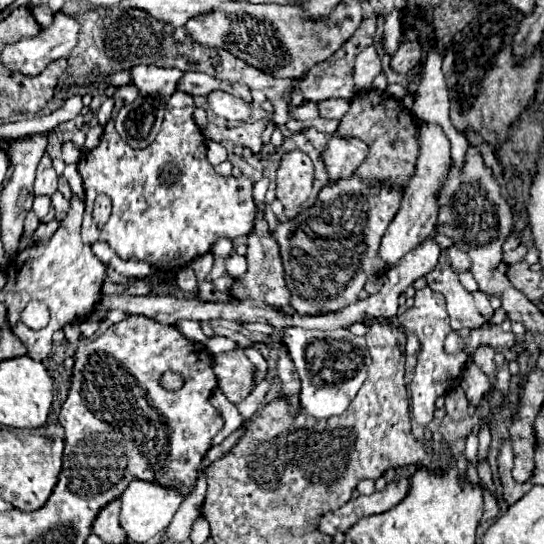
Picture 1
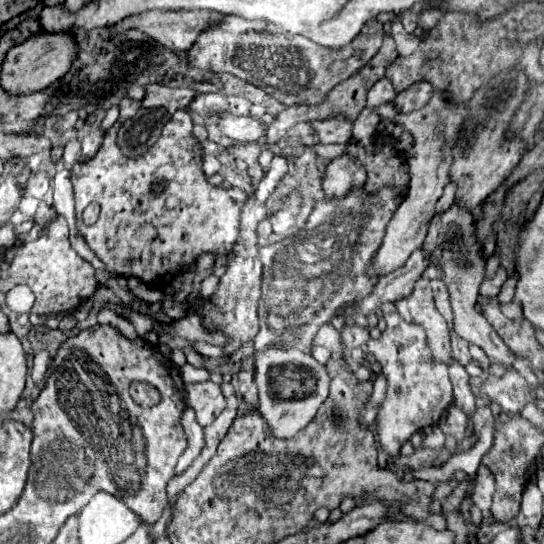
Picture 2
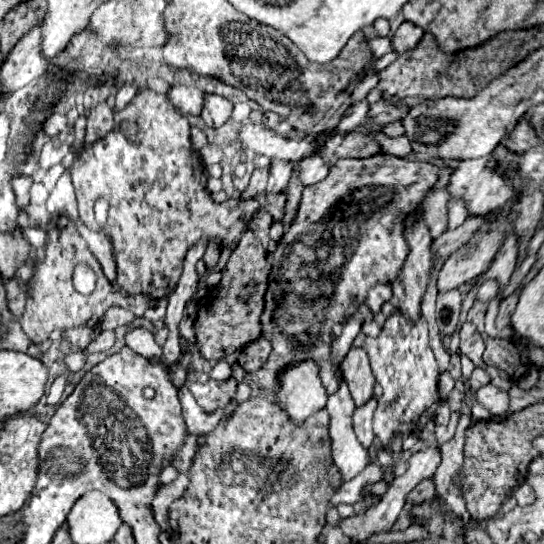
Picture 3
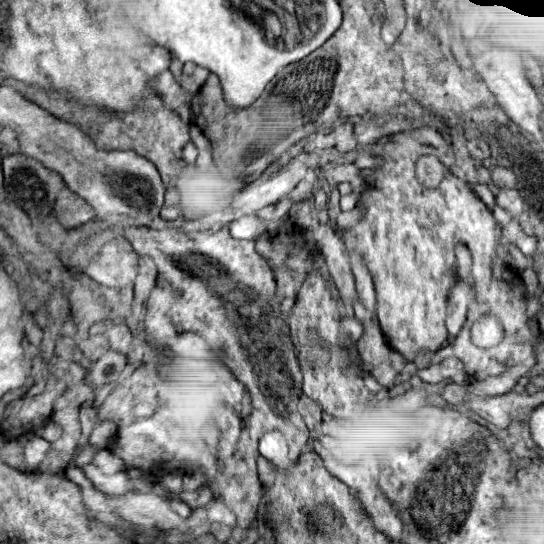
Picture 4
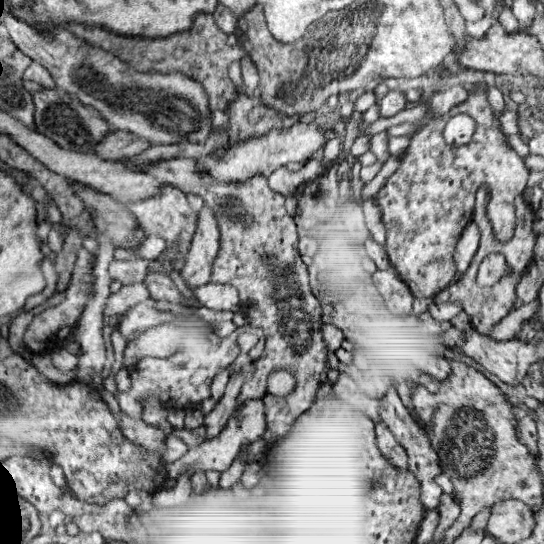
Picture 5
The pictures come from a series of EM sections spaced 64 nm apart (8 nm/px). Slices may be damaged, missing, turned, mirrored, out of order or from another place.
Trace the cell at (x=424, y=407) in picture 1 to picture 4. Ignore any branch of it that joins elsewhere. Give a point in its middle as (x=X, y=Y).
(x=167, y=441)

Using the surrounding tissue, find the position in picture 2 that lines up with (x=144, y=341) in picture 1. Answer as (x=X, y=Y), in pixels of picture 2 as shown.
(x=122, y=345)

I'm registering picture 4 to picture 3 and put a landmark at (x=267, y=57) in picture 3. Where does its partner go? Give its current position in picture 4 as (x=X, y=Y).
(x=293, y=92)

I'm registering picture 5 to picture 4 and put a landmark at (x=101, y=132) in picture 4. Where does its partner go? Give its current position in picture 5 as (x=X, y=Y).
(x=142, y=57)

